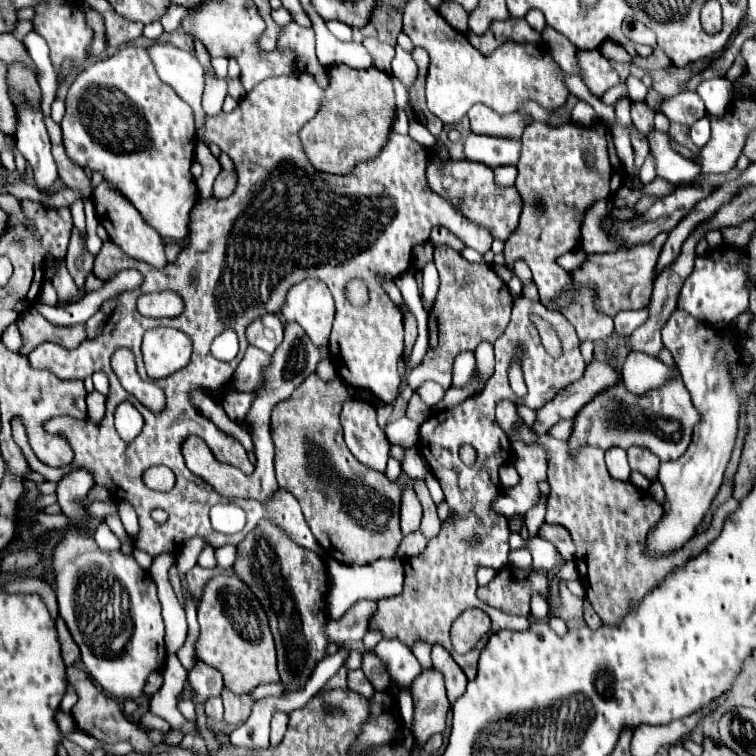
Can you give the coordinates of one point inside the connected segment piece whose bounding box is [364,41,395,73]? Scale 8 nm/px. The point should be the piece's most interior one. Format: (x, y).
(383, 54)

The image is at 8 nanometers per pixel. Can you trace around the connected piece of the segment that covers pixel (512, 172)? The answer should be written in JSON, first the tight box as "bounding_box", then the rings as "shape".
{"bounding_box":[493,167,517,183],"shape":[[[493,167],[497,183],[515,183],[517,167]]]}

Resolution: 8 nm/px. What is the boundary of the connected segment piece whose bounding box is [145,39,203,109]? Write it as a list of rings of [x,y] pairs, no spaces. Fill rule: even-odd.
[[[153,41],[145,47],[161,81],[171,85],[177,95],[193,109],[201,109],[203,67],[191,51],[179,49],[169,41]]]

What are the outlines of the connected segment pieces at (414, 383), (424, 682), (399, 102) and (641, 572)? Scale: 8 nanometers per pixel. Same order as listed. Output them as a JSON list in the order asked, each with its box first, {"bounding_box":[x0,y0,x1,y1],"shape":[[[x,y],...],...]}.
[{"bounding_box":[408,245,513,392],"shape":[[[449,245],[435,247],[435,265],[439,271],[439,295],[435,299],[431,313],[429,313],[429,349],[427,349],[427,355],[423,357],[421,365],[417,365],[409,373],[408,384],[414,392],[427,379],[439,383],[443,389],[449,389],[451,387],[451,363],[453,363],[453,359],[465,349],[475,351],[475,347],[483,339],[495,341],[507,329],[509,317],[511,317],[511,305],[513,305],[513,299],[507,291],[507,285],[501,281],[501,277],[489,265],[469,263],[459,251],[455,251]]]},{"bounding_box":[411,669,449,745],"shape":[[[435,669],[423,671],[411,685],[415,699],[415,735],[423,745],[433,733],[445,729],[449,701],[445,695],[443,675]]]},{"bounding_box":[390,74,408,110],"shape":[[[390,74],[390,78],[394,85],[396,106],[397,108],[404,110],[406,104],[408,103],[408,92],[396,77]]]},{"bounding_box":[537,433,717,625],"shape":[[[545,433],[537,439],[549,453],[547,481],[551,485],[547,501],[547,523],[559,523],[571,531],[577,553],[575,563],[579,579],[585,587],[587,599],[603,625],[617,625],[631,611],[631,605],[641,601],[653,591],[669,573],[683,567],[689,559],[697,557],[717,535],[711,527],[695,535],[683,549],[671,553],[671,557],[649,559],[643,553],[643,541],[647,531],[661,519],[661,505],[653,503],[649,495],[631,485],[629,481],[615,481],[603,461],[603,451],[591,445],[583,445],[581,451],[569,453],[569,441],[561,441]]]}]

